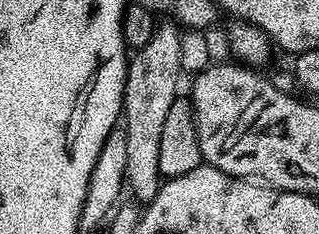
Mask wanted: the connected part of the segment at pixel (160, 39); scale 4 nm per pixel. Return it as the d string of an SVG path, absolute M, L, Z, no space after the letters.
M160 22L155 28L153 37L149 37L149 45L138 48L130 56L127 64L127 80L123 90L122 126L125 128L125 183L129 188L130 198L136 204L146 205L157 197L161 186L159 174L159 158L161 157L161 128L165 125L173 101L180 94L179 74L184 70L181 65L181 31L174 22Z

